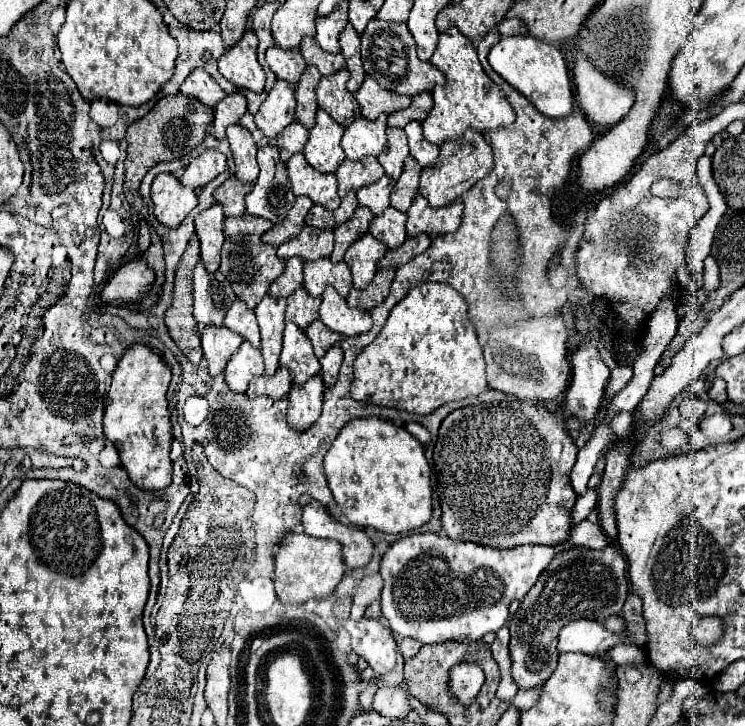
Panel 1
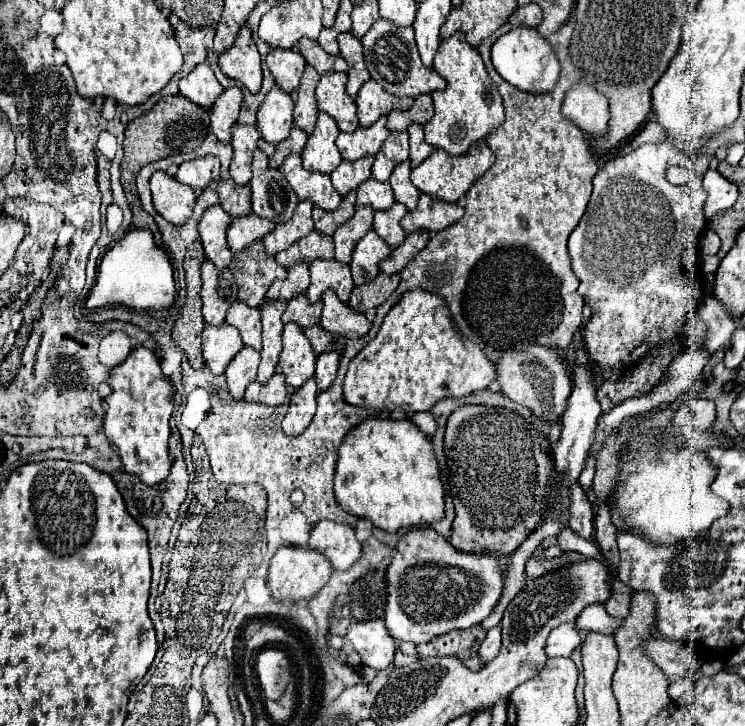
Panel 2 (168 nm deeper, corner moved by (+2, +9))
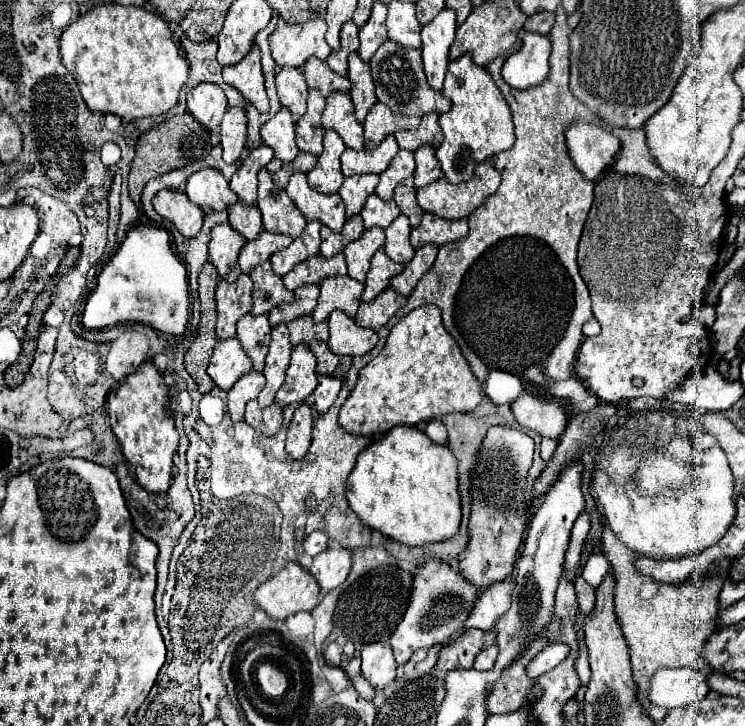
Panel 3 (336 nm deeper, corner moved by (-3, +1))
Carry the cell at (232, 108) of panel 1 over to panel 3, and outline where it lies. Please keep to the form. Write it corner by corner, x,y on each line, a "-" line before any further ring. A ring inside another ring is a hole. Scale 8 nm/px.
227,108
221,120
221,146
223,146
223,160
227,164
239,162
245,150
245,136
247,136
247,116
243,108

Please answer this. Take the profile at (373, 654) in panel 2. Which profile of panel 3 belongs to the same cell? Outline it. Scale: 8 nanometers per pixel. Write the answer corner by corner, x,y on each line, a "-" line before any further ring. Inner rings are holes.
381,642
365,644
361,648
361,660
361,672
375,688
385,688
395,680
397,662
391,646
385,646

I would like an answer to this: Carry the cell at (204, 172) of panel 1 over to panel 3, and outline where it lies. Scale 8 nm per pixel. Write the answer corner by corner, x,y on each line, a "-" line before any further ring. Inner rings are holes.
203,168
189,176
185,194
203,210
225,210
237,202
225,176
215,168

